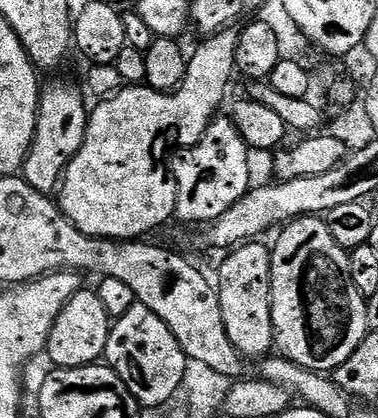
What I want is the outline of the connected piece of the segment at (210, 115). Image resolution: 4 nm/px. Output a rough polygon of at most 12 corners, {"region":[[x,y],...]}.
{"region":[[239,31],[206,36],[174,91],[90,108],[57,191],[93,239],[173,219],[169,156],[197,145],[237,75]]}

